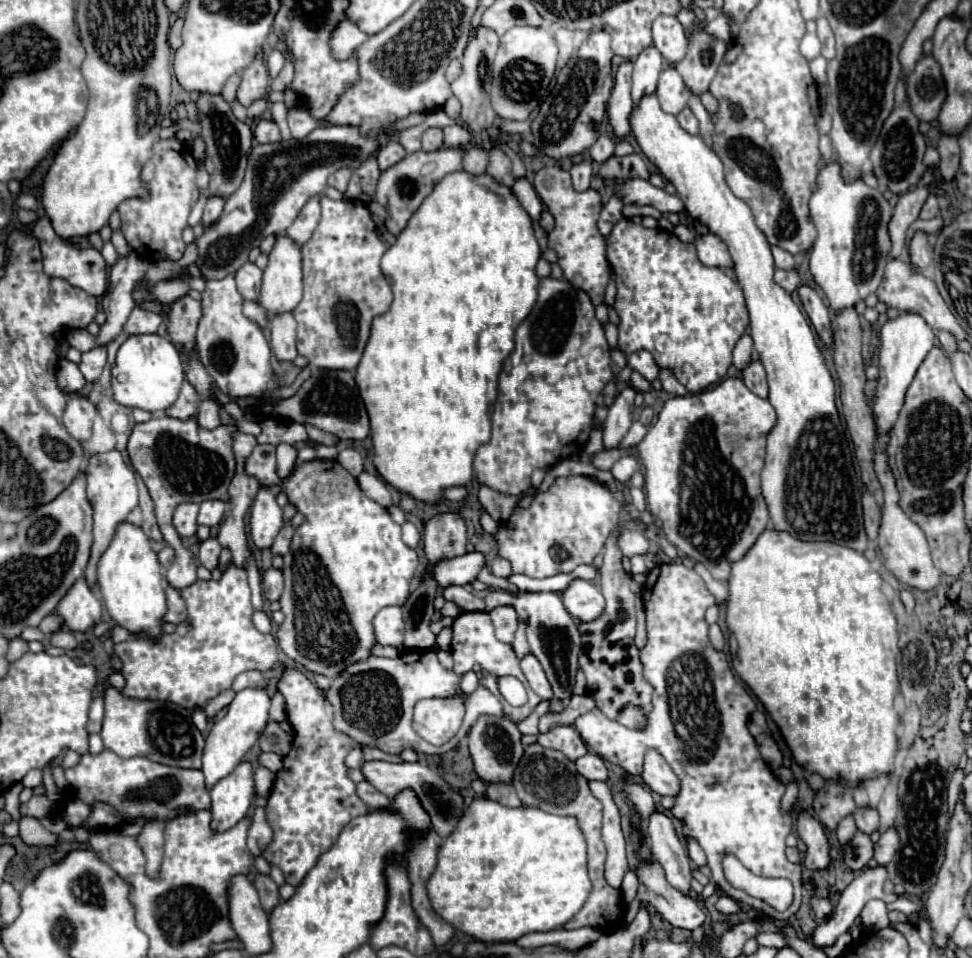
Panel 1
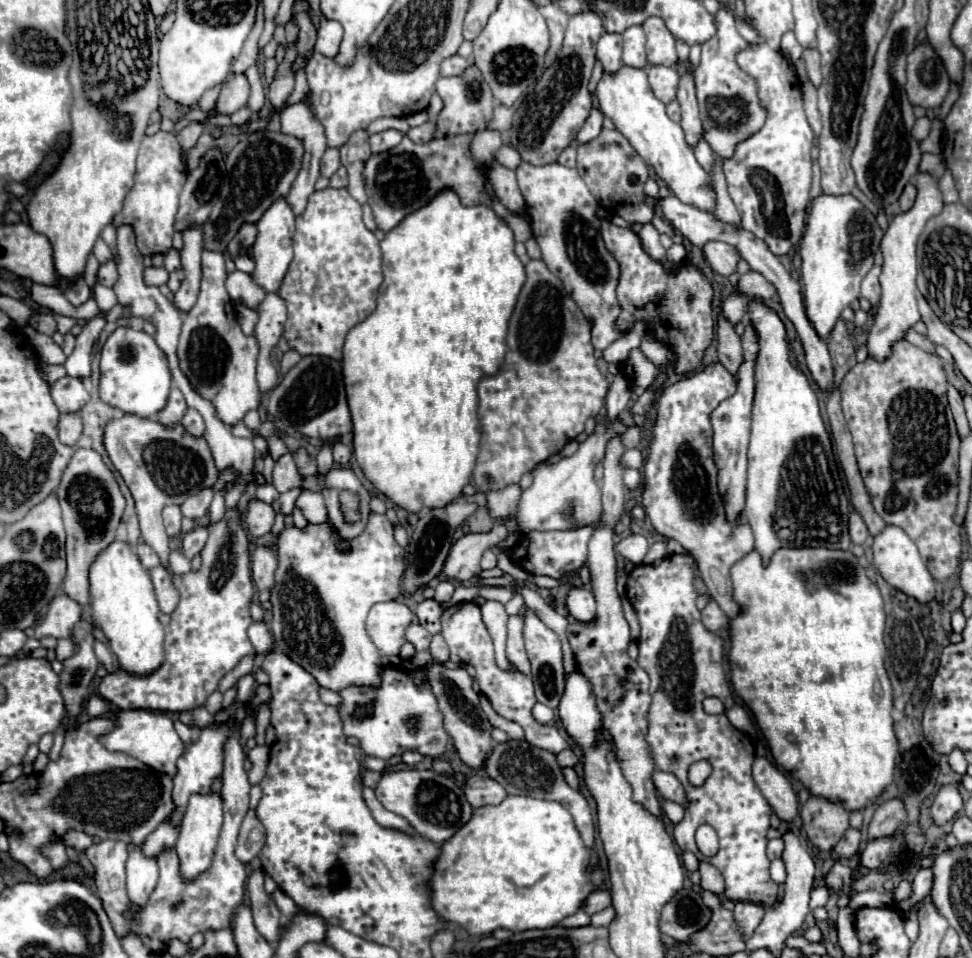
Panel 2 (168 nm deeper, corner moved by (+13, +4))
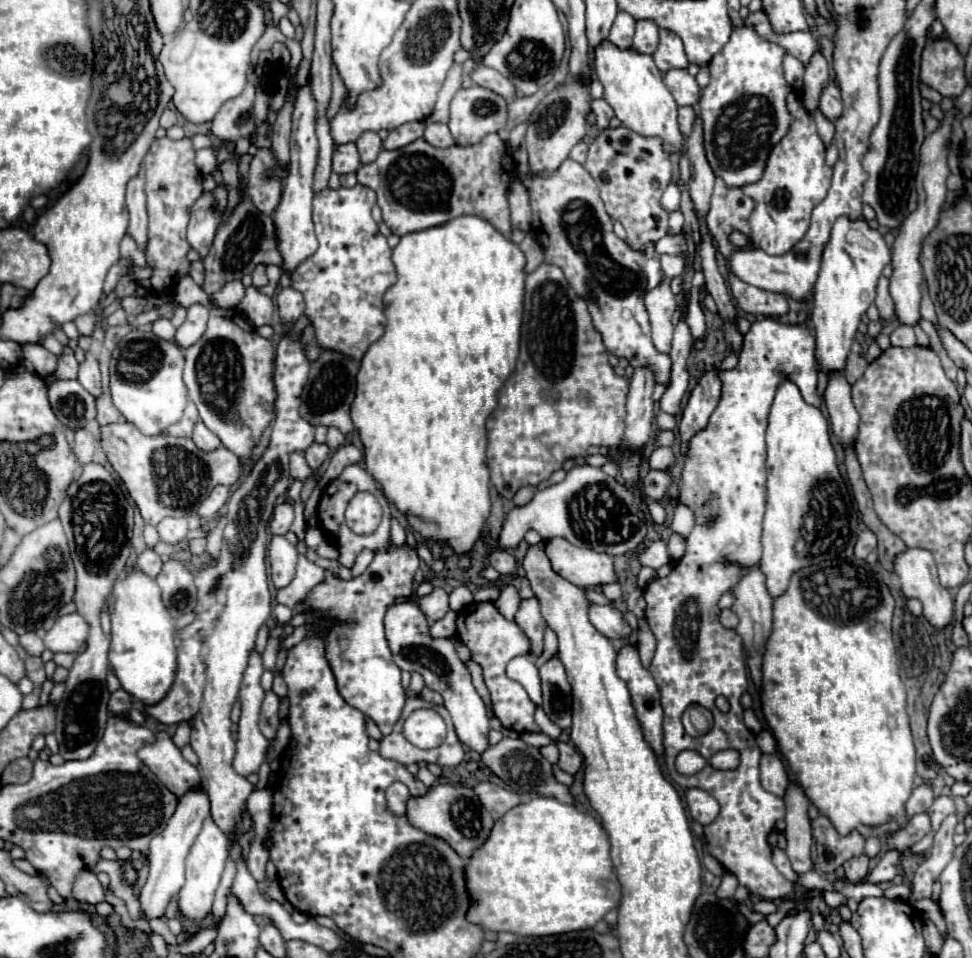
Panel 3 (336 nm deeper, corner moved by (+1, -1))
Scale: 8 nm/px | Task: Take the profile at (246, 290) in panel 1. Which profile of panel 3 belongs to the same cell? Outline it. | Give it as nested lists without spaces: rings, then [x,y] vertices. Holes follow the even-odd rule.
[[[256,287],[246,289],[246,295],[236,309],[244,315],[244,319],[252,327],[262,327],[272,323],[272,315],[274,315],[272,299],[268,295],[262,295]]]

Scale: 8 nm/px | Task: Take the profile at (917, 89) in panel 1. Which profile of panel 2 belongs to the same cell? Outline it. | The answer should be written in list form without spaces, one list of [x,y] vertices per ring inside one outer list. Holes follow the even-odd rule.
[[[926,42],[918,44],[910,52],[906,74],[906,92],[908,100],[912,100],[912,106],[922,106],[928,110],[942,104],[950,88],[950,78],[938,54]]]

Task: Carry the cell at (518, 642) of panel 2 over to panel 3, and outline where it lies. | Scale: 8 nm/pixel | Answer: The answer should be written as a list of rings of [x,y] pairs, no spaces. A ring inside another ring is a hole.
[[[536,597],[524,599],[520,603],[520,609],[516,613],[516,623],[530,637],[530,641],[532,641],[532,655],[538,657],[542,653],[542,639],[544,639],[546,621],[544,621],[544,617],[540,613],[540,605],[538,605]]]

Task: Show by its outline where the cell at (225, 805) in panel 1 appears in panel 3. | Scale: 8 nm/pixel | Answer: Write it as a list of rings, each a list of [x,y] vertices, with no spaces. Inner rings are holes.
[[[206,817],[202,831],[196,843],[192,845],[188,861],[186,861],[186,883],[178,893],[178,911],[182,917],[190,921],[202,921],[204,917],[208,917],[226,859],[228,859],[228,837],[216,827],[212,817]]]

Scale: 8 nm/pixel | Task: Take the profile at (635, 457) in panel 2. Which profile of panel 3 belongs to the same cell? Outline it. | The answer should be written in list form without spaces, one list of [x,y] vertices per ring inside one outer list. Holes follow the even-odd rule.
[[[656,447],[648,457],[650,469],[670,469],[674,465],[674,451],[672,447]]]

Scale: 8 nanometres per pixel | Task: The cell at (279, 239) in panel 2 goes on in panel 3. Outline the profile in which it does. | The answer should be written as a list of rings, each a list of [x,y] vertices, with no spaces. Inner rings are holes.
[[[302,85],[294,99],[294,113],[292,113],[292,135],[290,135],[290,165],[288,177],[282,191],[282,201],[272,213],[272,221],[278,233],[278,251],[284,257],[284,271],[294,271],[306,257],[316,251],[316,235],[312,223],[312,177],[318,159],[318,139],[316,139],[316,99],[312,97],[310,85]]]

